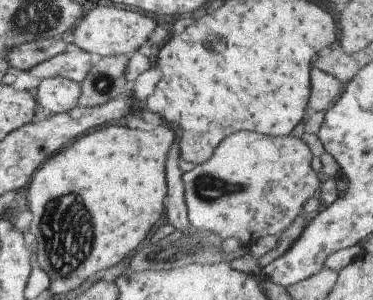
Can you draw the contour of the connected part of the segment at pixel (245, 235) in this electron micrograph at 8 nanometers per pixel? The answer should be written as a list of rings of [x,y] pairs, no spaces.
[[[235,132],[225,136],[213,150],[211,158],[182,174],[183,201],[188,224],[201,232],[213,233],[222,240],[236,237],[248,247],[260,237],[278,236],[300,214],[304,203],[317,196],[321,183],[311,169],[311,152],[301,139],[269,138],[255,132]]]

